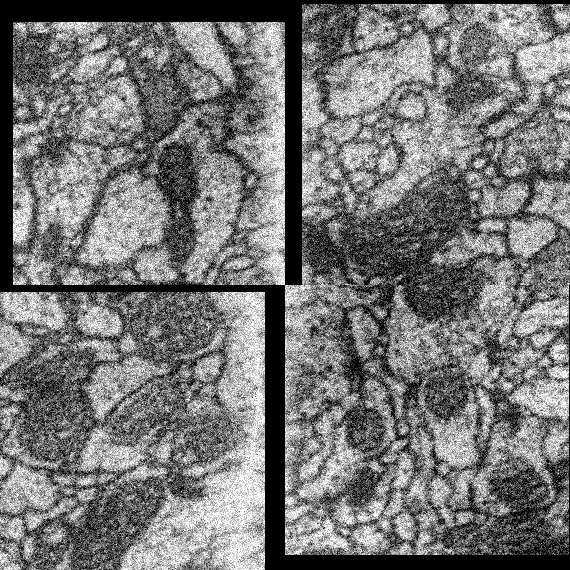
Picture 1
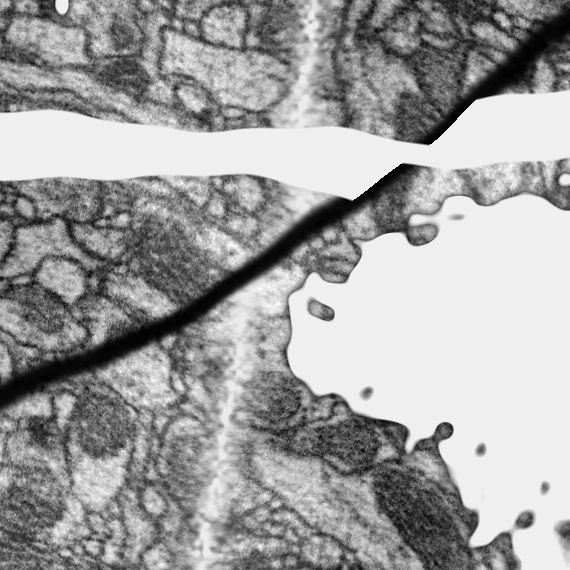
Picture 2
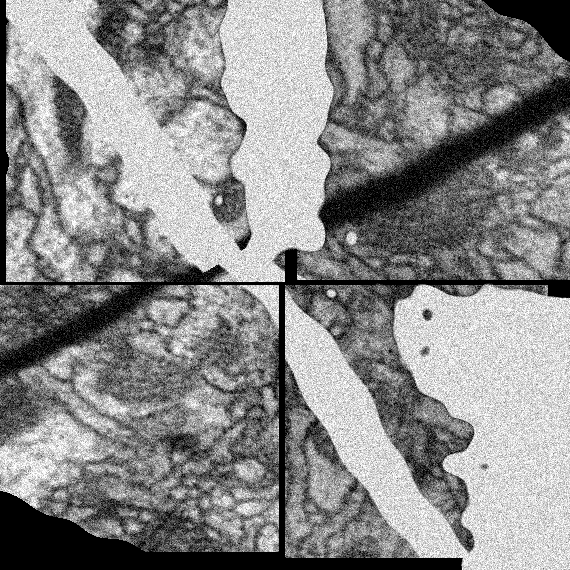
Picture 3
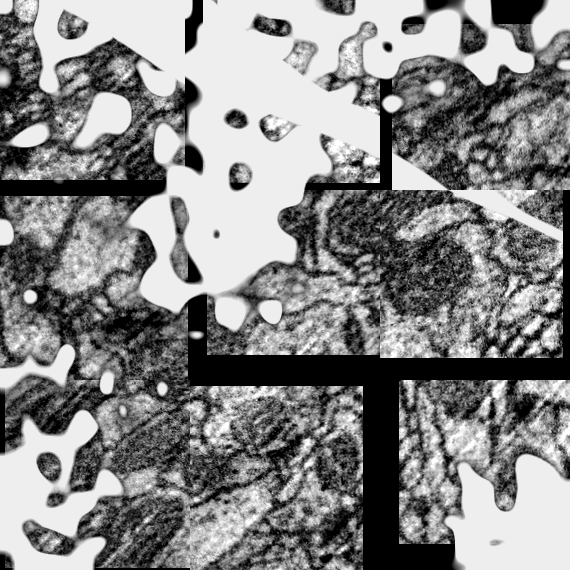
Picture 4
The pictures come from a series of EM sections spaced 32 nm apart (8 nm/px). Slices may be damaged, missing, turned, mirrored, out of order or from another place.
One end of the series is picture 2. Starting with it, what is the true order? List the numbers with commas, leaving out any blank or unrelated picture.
2, 4, 1, 3

